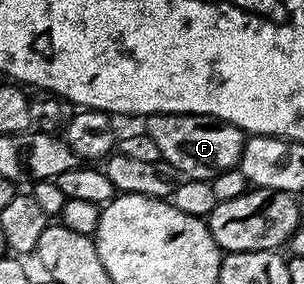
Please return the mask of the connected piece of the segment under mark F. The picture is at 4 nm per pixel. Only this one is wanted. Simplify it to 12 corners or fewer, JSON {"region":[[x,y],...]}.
{"region":[[150,114],[143,133],[185,179],[239,167],[246,134],[209,114]]}

